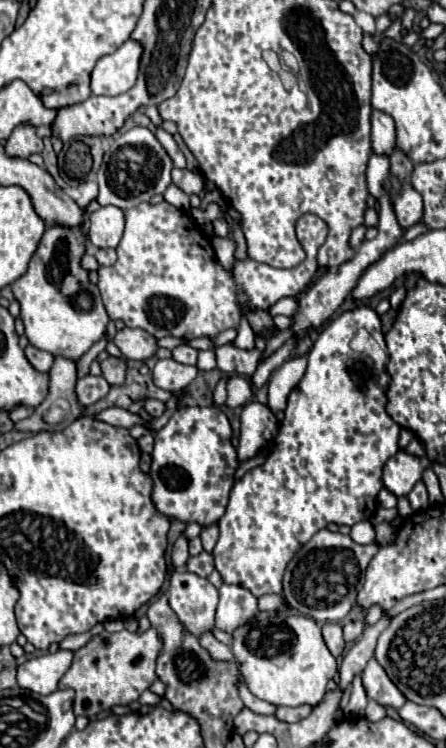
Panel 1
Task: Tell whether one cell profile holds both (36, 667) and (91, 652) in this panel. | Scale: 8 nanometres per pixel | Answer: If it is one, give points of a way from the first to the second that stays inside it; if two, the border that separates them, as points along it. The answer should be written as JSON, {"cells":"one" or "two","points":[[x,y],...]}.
{"cells":"two","points":[[58,689],[59,680],[67,673],[67,670],[69,670],[69,668],[71,667],[74,653]]}

